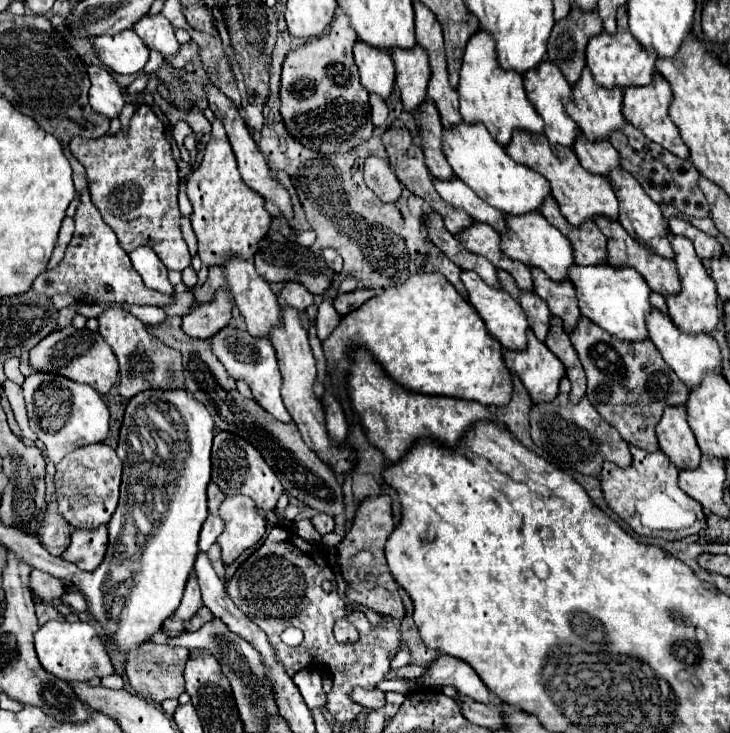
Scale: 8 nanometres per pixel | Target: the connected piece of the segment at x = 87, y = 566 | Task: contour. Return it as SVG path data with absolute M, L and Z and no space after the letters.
M107 526L95 530L73 530L71 544L63 552L63 560L73 562L79 570L95 570L107 550Z

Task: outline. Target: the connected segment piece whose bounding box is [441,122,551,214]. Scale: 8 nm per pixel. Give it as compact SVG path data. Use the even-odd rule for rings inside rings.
M461 122L451 130L443 130L441 146L455 176L461 178L469 188L473 188L473 192L481 196L487 204L505 214L525 214L531 210L539 210L541 202L551 192L549 184L543 180L543 176L539 176L539 172L511 160L505 148L499 148L499 144L491 140L487 128L483 128L483 124L479 122Z

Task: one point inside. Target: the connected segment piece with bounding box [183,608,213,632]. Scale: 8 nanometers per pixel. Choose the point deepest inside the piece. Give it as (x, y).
(203, 616)

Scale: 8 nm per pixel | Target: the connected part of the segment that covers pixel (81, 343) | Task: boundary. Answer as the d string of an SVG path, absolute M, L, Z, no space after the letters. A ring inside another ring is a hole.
M67 326L63 330L53 332L51 336L43 338L31 352L29 352L29 362L33 370L39 372L53 372L59 376L65 376L73 382L83 382L89 384L91 388L97 390L97 394L107 394L115 380L117 380L117 360L107 342L99 332L91 332L87 328L77 330L75 326Z

